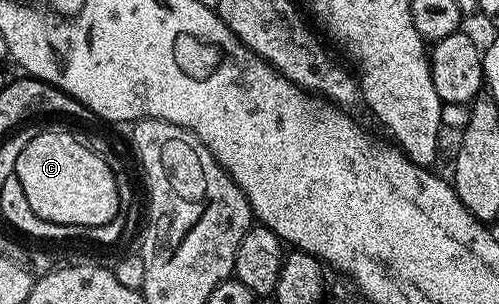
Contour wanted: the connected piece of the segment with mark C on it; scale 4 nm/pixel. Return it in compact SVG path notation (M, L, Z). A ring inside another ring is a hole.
M68 131L33 134L30 145L18 156L16 176L22 181L22 193L26 193L30 209L34 209L38 217L73 225L98 226L110 222L118 213L118 189L110 165L99 150L91 151Z

